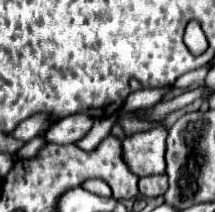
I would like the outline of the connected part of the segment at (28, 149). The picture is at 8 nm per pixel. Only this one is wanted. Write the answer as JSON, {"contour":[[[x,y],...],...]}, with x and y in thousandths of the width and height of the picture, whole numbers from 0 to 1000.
{"contour":[[[167,646],[167,656],[149,656],[149,665],[130,665],[74,731],[93,741],[93,750],[121,750],[121,741],[158,741],[167,731],[167,712],[195,693],[214,675],[214,656],[195,656],[195,646]]]}

